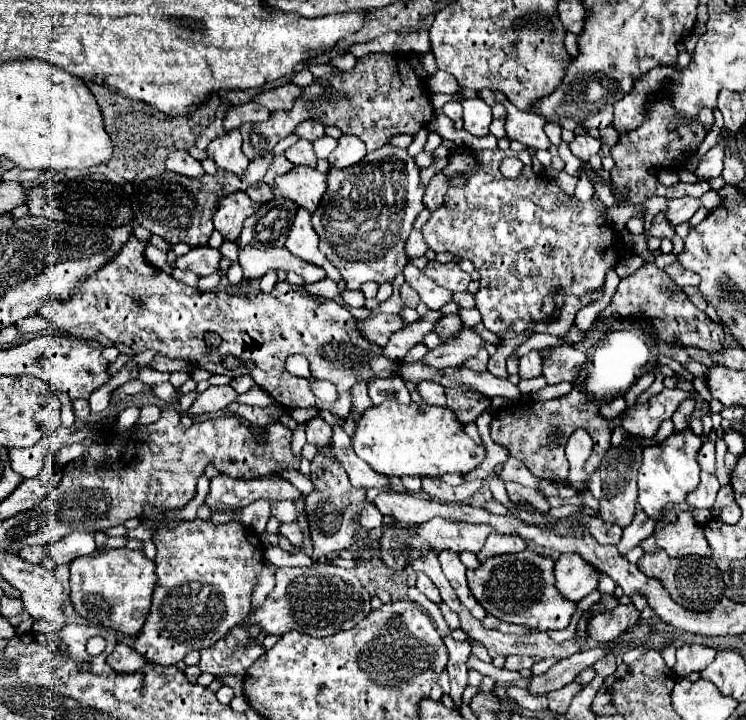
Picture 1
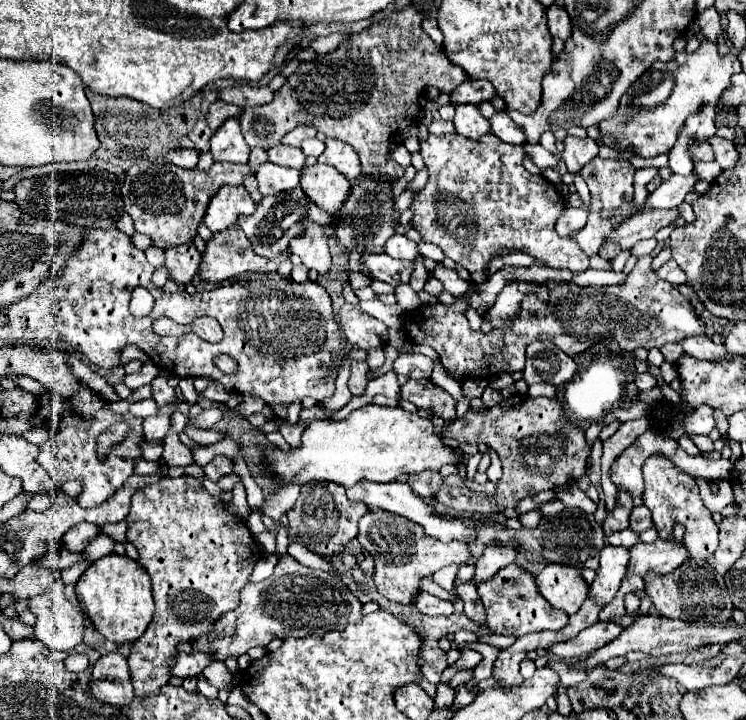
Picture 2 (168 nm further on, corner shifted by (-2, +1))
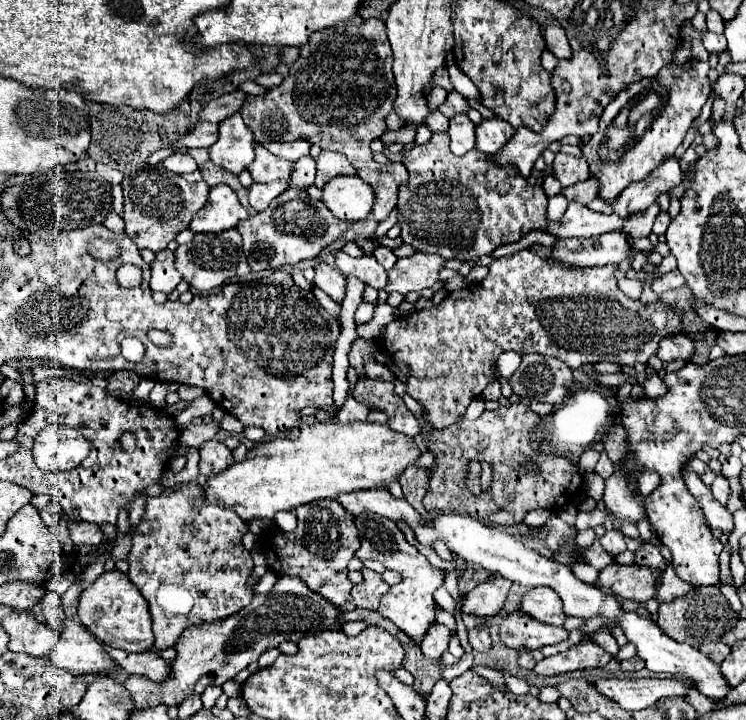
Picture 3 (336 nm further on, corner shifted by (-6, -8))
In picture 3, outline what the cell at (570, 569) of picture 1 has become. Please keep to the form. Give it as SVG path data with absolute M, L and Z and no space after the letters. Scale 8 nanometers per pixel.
M546 587L530 589L520 601L520 611L546 625L562 625L566 619L560 597L556 595L556 591Z

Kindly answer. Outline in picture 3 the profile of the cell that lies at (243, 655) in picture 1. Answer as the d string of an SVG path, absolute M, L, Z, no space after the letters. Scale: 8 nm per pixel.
M106 647L108 655L126 671L126 673L136 673L136 675L144 675L152 681L164 681L168 677L168 661L164 661L162 657L158 657L152 651L144 651L144 653L130 653L124 649L112 649Z

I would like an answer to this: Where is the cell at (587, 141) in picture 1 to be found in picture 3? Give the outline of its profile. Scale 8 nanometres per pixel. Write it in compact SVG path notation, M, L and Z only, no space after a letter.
M556 153L554 159L554 177L560 181L562 187L576 185L590 177L590 169L584 157L572 157L566 153Z

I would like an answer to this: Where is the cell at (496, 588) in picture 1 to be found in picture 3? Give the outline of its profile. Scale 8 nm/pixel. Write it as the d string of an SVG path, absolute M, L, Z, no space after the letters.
M516 611L502 621L500 627L502 641L512 649L542 649L546 645L556 645L568 639L568 631L564 627L542 625L524 613Z

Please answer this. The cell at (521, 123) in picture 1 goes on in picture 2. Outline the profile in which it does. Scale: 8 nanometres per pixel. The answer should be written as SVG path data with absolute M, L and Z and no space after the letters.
M506 110L496 112L496 116L490 118L492 124L492 134L496 134L502 142L506 144L526 144L524 132L520 132L520 126L510 120Z

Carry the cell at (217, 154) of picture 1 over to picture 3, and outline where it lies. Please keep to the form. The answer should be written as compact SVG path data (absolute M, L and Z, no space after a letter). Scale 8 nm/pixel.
M240 111L226 117L220 125L218 141L208 149L212 163L238 175L254 161L254 135L242 121Z

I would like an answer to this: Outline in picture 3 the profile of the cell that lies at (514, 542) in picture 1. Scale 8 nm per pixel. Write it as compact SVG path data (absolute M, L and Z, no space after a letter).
M492 577L492 581L480 583L476 589L472 589L464 603L462 603L462 613L468 615L476 615L476 617L496 617L506 601L508 589L510 589L512 581L504 579L504 577Z

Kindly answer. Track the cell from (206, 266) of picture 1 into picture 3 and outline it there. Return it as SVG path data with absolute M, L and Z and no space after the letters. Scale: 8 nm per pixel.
M162 249L160 253L156 253L156 259L152 261L150 269L152 269L152 279L150 279L152 291L172 293L176 285L182 281L180 273L174 267L174 255L170 249Z

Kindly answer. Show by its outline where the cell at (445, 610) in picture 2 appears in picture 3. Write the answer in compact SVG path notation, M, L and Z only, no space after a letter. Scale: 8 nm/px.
M434 623L430 627L430 631L426 633L424 641L420 643L420 649L422 649L422 655L426 659L440 659L446 651L448 651L448 641L450 641L450 631L448 627L440 625L440 623Z

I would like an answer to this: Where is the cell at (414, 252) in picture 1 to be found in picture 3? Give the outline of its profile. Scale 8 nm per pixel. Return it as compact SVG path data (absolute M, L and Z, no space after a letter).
M374 247L374 249L372 249L372 255L376 257L376 261L380 261L380 265L382 265L386 271L392 269L394 263L396 263L396 255L394 255L392 249L388 249L388 247Z

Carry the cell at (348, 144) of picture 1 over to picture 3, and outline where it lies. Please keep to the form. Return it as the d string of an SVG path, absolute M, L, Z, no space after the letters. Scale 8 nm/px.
M322 151L318 157L318 173L316 173L316 187L324 187L326 181L338 175L354 175L354 169L350 161L342 153L332 153L332 151Z

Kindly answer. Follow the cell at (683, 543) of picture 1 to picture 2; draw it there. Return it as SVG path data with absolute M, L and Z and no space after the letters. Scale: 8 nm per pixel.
M658 538L652 544L638 542L630 548L628 572L636 572L644 576L648 570L656 570L658 574L670 574L688 558L688 548L678 538L662 540Z

